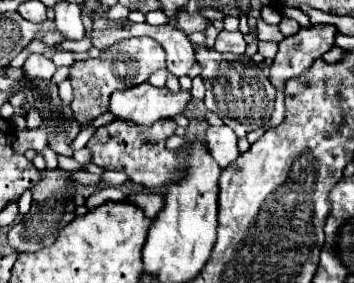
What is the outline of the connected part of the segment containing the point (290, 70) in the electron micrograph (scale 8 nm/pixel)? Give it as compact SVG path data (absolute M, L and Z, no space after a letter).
M314 25L312 29L300 29L298 33L290 35L290 37L284 37L280 43L278 43L278 53L270 65L270 83L274 83L276 87L276 105L278 109L272 113L270 121L266 123L264 129L272 129L272 127L278 127L282 121L284 121L284 83L296 75L302 75L306 73L306 69L310 69L310 65L314 63L314 59L320 59L332 45L334 45L334 35L336 35L336 27L334 25Z

